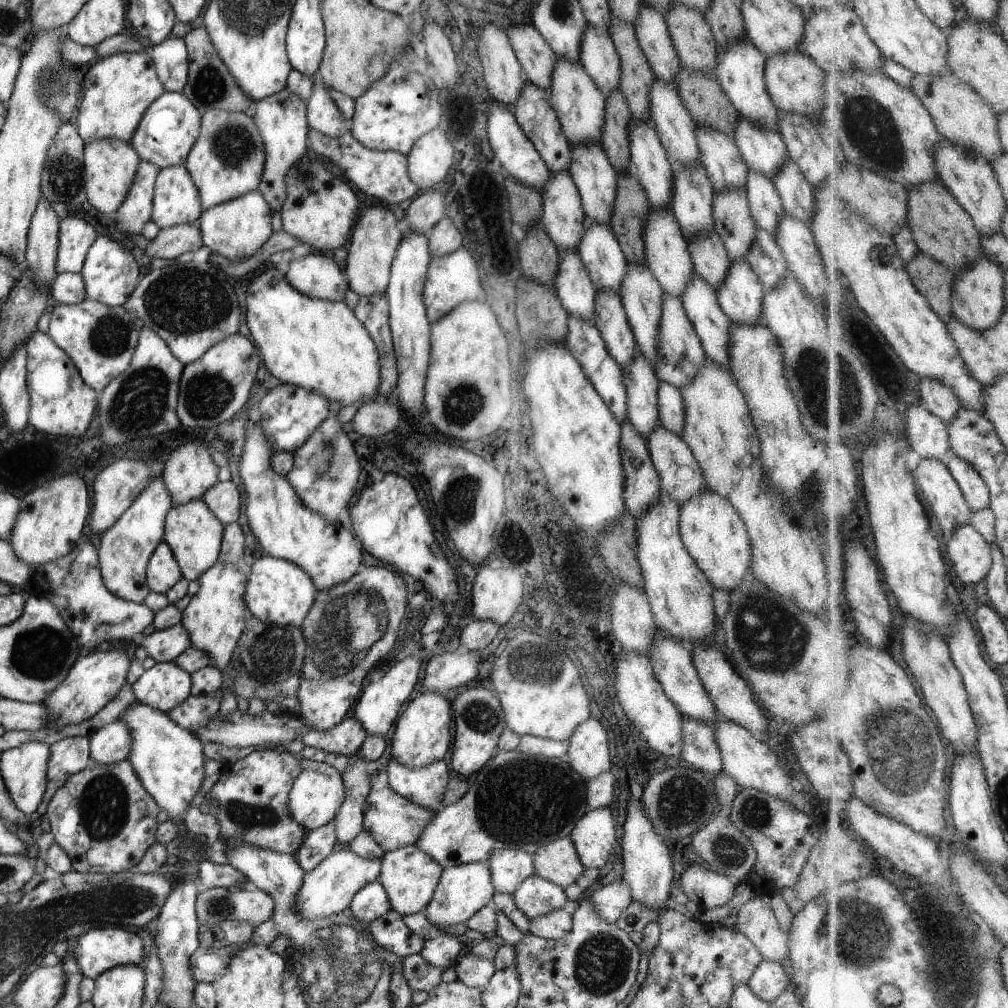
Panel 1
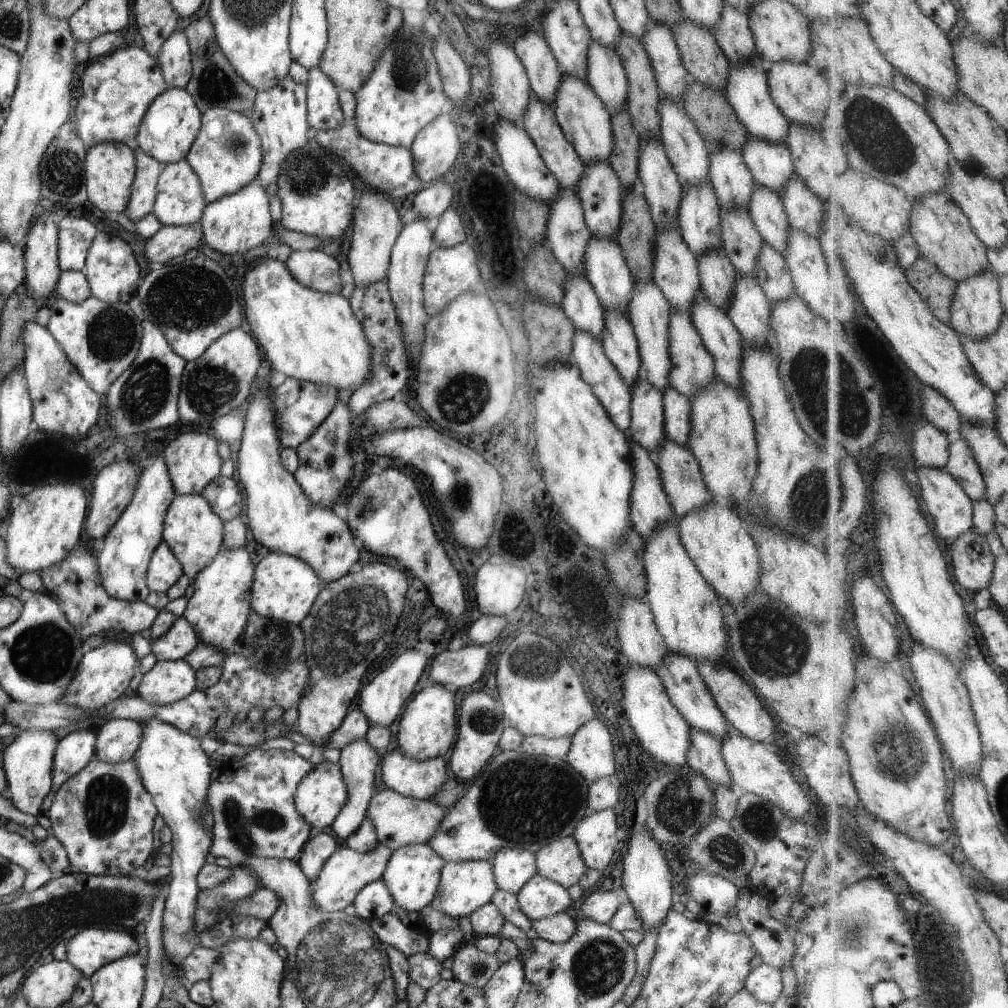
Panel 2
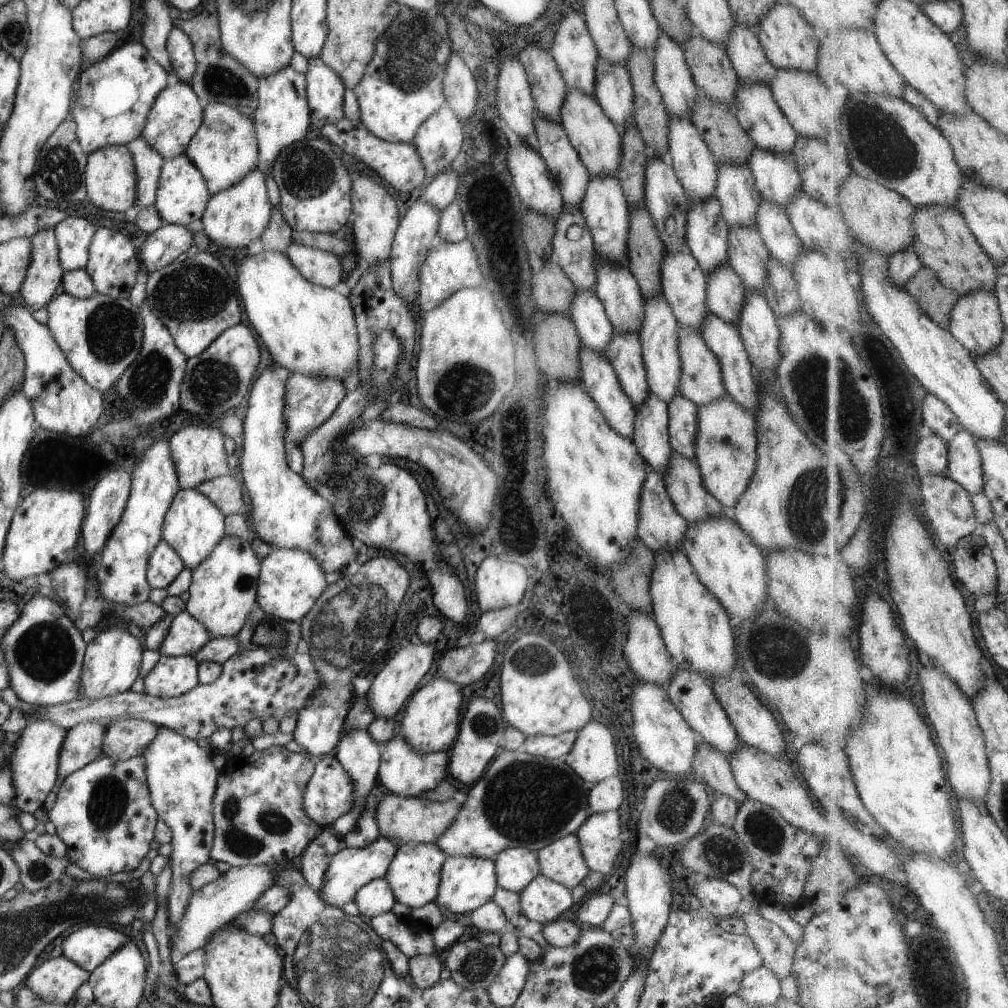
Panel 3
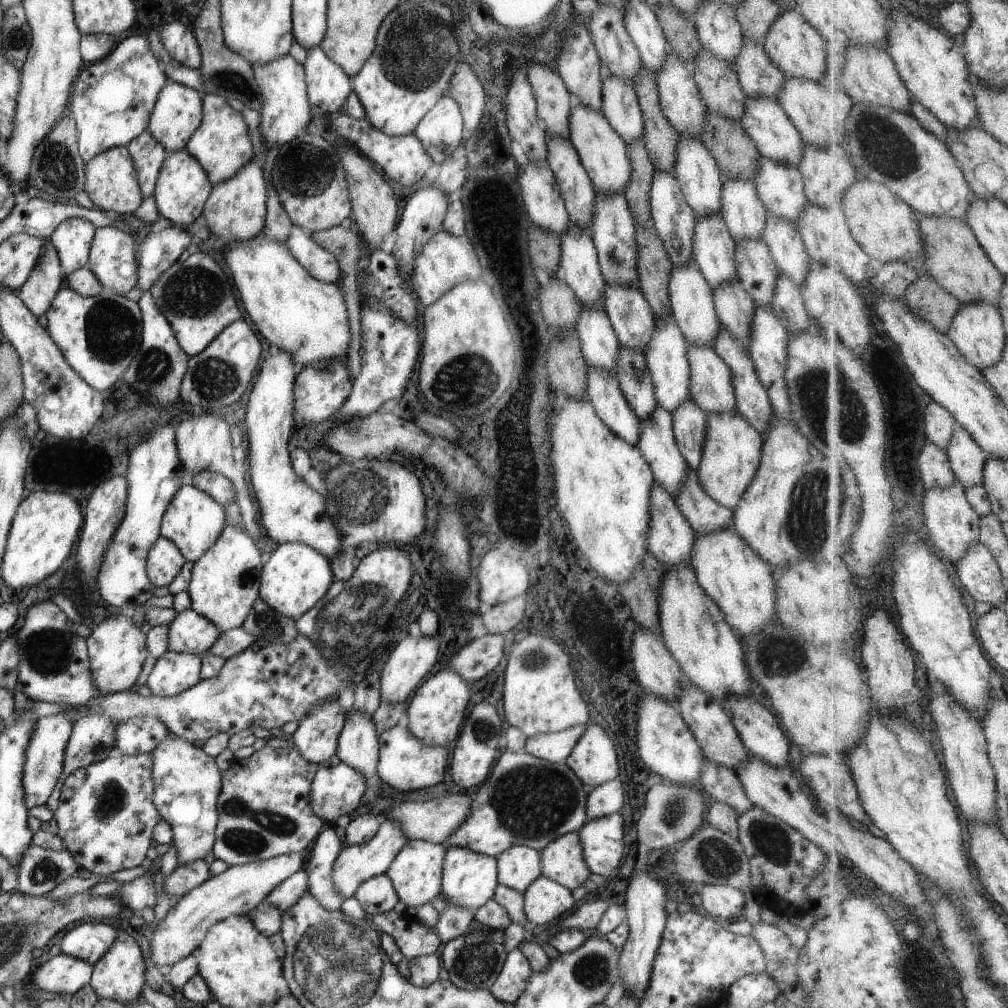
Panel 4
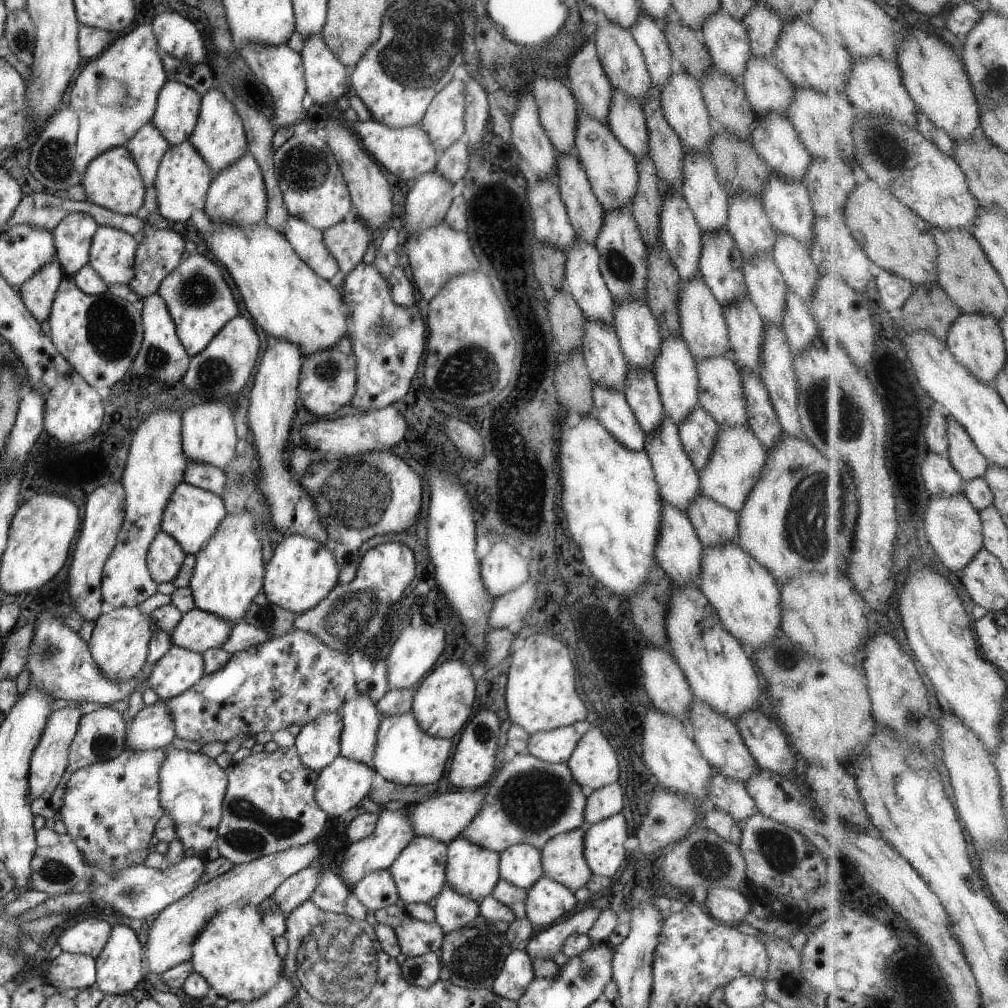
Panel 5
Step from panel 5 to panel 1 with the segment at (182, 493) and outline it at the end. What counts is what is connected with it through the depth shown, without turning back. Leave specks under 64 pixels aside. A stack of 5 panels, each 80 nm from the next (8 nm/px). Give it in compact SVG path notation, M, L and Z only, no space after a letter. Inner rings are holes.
M189 500L185 504L173 504L164 521L162 541L164 541L177 565L182 578L197 581L197 578L215 564L219 556L224 525L217 520L211 510L200 500Z

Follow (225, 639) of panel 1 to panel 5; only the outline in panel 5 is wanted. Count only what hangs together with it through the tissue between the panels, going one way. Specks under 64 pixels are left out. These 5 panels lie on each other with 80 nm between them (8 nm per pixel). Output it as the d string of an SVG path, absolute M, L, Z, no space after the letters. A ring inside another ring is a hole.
M247 508L237 514L226 514L217 524L211 538L194 555L195 566L188 585L194 608L211 612L233 624L242 621L251 600L263 588L265 566L261 555L261 541L255 531L253 511L257 509L251 510L251 516Z

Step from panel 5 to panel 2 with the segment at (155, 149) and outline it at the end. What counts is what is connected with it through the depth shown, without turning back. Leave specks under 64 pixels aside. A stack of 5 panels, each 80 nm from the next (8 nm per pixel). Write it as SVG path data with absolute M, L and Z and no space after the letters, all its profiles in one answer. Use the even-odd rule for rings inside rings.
M132 145L132 152L135 156L135 175L124 214L127 214L130 221L135 222L151 212L157 194L157 178L164 165L149 154L145 154L139 146Z

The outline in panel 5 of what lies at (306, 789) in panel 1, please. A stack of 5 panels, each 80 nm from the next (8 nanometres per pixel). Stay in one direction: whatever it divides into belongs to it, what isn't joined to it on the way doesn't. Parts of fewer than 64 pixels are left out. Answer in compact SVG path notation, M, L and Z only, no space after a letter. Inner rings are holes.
M337 756L331 764L327 764L325 768L318 772L313 798L315 798L317 806L327 814L332 824L337 822L346 811L356 806L365 795L369 794L375 773L373 771L372 766L367 766L363 762L355 762L355 760Z

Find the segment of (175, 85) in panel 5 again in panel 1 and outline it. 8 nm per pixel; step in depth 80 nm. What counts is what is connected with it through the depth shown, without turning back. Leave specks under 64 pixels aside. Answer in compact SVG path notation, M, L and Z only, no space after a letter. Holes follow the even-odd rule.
M165 91L145 110L129 144L135 150L138 159L147 160L159 169L184 166L187 154L199 133L200 116L181 92Z

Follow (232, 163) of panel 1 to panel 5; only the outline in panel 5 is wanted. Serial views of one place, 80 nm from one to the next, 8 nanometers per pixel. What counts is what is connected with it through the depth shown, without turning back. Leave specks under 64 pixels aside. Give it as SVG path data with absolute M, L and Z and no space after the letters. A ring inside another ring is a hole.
M219 88L211 89L201 96L197 123L188 138L191 146L195 146L199 156L207 162L213 175L227 168L231 162L235 162L243 152L246 152L247 147L243 122Z

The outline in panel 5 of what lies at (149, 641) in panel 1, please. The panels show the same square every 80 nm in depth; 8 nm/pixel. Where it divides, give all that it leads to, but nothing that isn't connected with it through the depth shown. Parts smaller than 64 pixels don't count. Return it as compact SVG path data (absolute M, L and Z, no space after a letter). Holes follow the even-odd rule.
M193 608L183 613L183 618L171 630L170 643L202 654L209 648L221 647L233 626L233 622L227 622L211 612Z

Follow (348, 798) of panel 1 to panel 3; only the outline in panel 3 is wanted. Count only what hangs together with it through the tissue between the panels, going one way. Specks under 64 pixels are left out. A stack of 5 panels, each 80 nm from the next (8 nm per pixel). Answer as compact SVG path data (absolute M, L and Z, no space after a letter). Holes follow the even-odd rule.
M351 729L341 733L335 746L335 758L341 763L343 770L349 775L352 780L352 789L354 796L354 803L350 809L347 809L333 824L331 831L333 831L339 838L347 834L354 826L355 821L363 814L365 797L369 794L369 790L373 788L375 777L378 776L378 764L380 763L380 744L377 744L366 730Z

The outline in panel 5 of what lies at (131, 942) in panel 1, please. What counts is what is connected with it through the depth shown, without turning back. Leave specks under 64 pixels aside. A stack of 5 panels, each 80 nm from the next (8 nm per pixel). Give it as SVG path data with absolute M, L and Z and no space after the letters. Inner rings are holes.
M83 918L59 934L56 944L61 951L85 954L97 959L103 944L109 938L111 926L105 920Z

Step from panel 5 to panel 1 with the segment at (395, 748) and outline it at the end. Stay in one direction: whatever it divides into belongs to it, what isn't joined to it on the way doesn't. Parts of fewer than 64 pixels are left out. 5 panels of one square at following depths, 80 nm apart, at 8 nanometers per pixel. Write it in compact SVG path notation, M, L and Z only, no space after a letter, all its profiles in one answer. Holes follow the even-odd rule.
M389 760L385 772L392 792L403 796L409 802L437 811L449 772L443 760L435 760L421 768L409 768L399 762Z

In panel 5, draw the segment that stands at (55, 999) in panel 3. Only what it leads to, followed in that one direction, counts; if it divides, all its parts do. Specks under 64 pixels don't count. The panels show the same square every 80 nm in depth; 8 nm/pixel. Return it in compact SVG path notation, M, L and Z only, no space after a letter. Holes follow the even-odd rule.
M62 951L44 967L50 990L92 988L95 982L95 959L85 954Z

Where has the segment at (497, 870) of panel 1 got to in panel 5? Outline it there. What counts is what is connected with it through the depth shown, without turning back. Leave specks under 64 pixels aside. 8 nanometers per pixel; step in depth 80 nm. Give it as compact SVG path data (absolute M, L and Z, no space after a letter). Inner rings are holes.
M518 843L500 853L498 862L499 878L527 891L543 876L540 850Z

